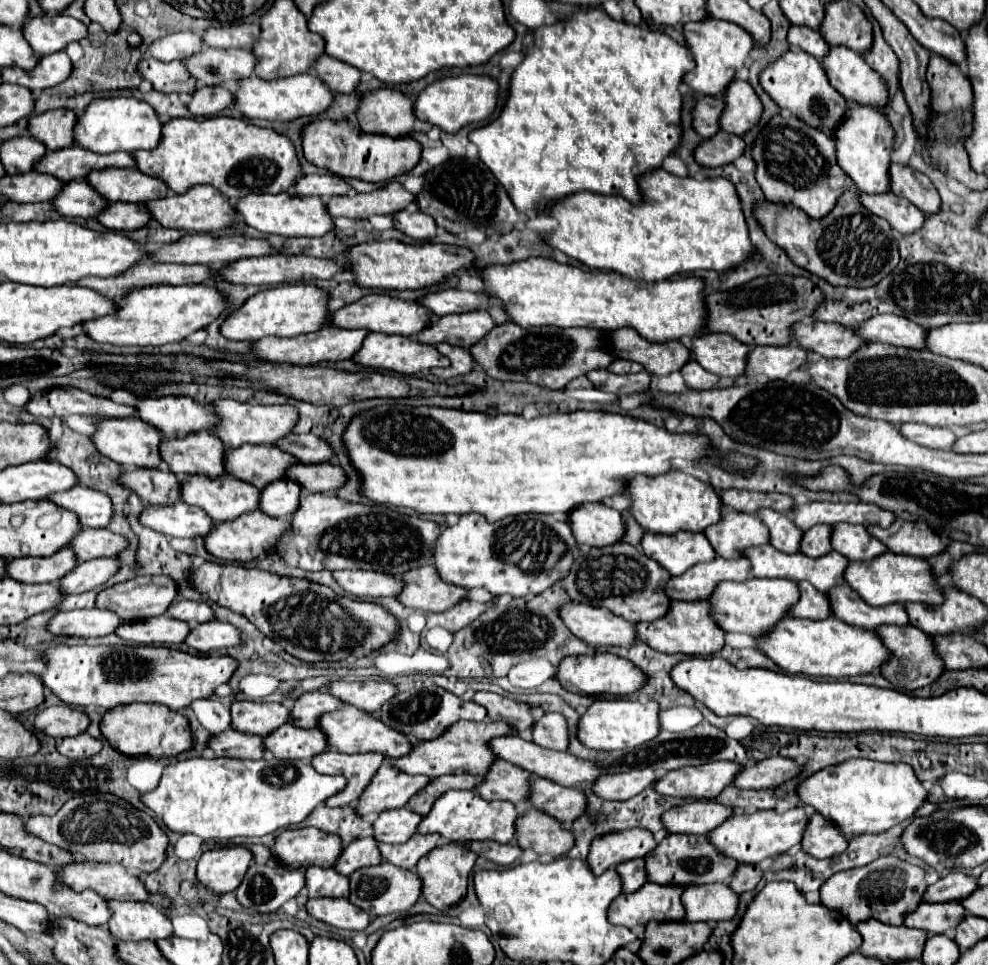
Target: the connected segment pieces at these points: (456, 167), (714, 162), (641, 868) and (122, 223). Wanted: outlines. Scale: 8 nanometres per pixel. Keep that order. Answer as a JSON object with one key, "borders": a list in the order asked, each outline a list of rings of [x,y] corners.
{"borders":[[[[452,157],[444,165],[438,165],[430,169],[428,173],[424,173],[424,189],[416,193],[416,205],[420,207],[422,213],[430,215],[438,227],[444,227],[448,233],[454,233],[454,235],[462,235],[466,229],[480,229],[486,237],[494,233],[502,235],[502,233],[512,231],[514,223],[522,219],[522,215],[510,201],[504,187],[500,187],[498,179],[494,179],[494,175],[488,171],[488,167],[478,157],[476,159]]],[[[718,131],[694,149],[694,159],[704,167],[720,167],[736,161],[744,153],[744,141],[732,133]]],[[[630,859],[628,863],[620,863],[620,867],[616,867],[616,871],[622,877],[624,893],[634,893],[648,881],[644,859]]],[[[108,203],[98,215],[96,221],[112,231],[136,231],[148,223],[150,215],[144,203]]]]}

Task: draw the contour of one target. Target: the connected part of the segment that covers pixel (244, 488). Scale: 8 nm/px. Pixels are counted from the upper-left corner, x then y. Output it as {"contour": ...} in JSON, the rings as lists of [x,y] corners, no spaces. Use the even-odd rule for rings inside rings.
{"contour":[[[204,473],[188,475],[186,481],[180,483],[180,499],[188,505],[198,505],[214,521],[216,519],[234,519],[236,515],[250,513],[250,511],[258,509],[258,495],[260,495],[260,491],[256,487],[252,487],[250,483],[244,483],[228,473],[222,473],[218,477],[208,477]]]}

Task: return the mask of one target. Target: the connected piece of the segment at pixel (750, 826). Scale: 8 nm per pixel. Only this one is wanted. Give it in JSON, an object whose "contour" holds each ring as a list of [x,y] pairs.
{"contour":[[[802,807],[788,809],[784,813],[778,811],[756,811],[754,815],[734,815],[732,819],[724,821],[716,827],[708,839],[728,857],[736,859],[738,863],[760,863],[768,857],[778,857],[786,853],[790,847],[800,845],[804,837],[804,829],[808,825],[808,815]]]}

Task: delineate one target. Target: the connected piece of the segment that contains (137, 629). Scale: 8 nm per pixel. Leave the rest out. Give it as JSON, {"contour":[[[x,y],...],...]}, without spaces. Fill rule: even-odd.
{"contour":[[[160,615],[154,619],[142,619],[134,623],[122,623],[114,633],[130,643],[142,645],[176,645],[184,641],[190,627],[184,621]]]}

